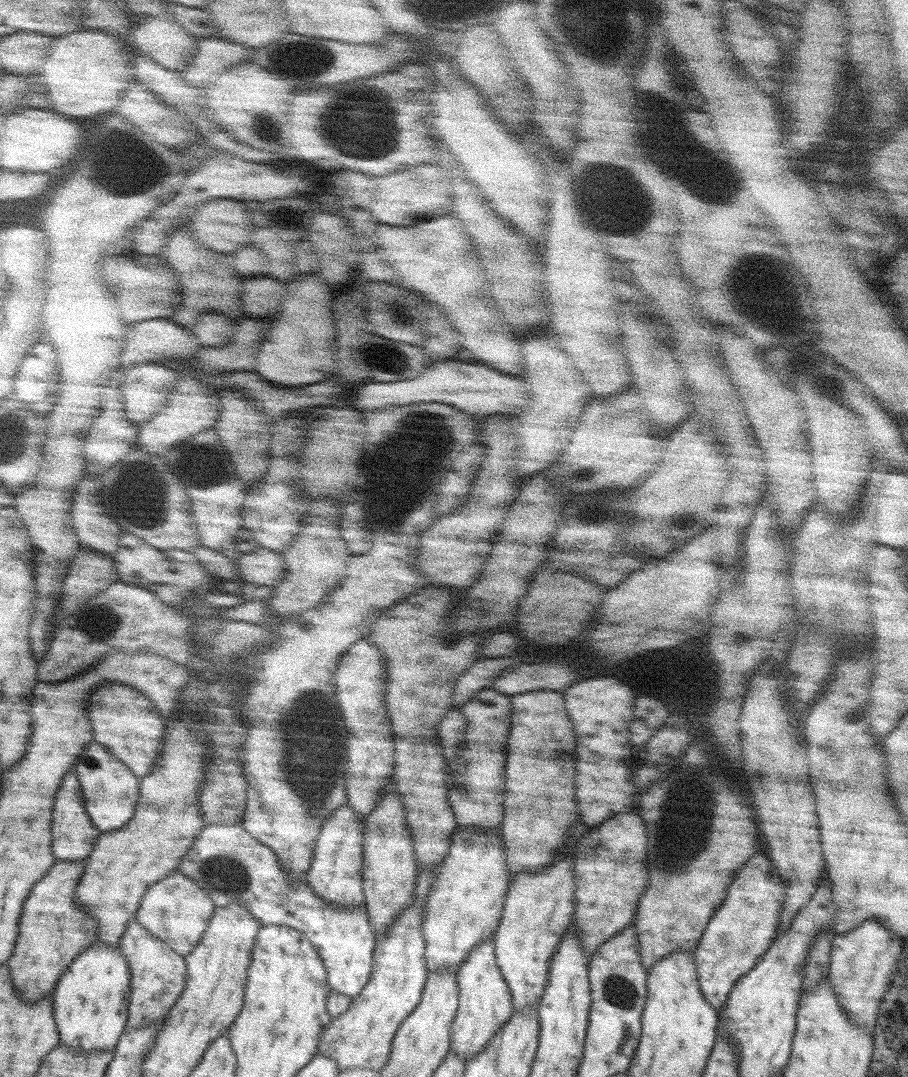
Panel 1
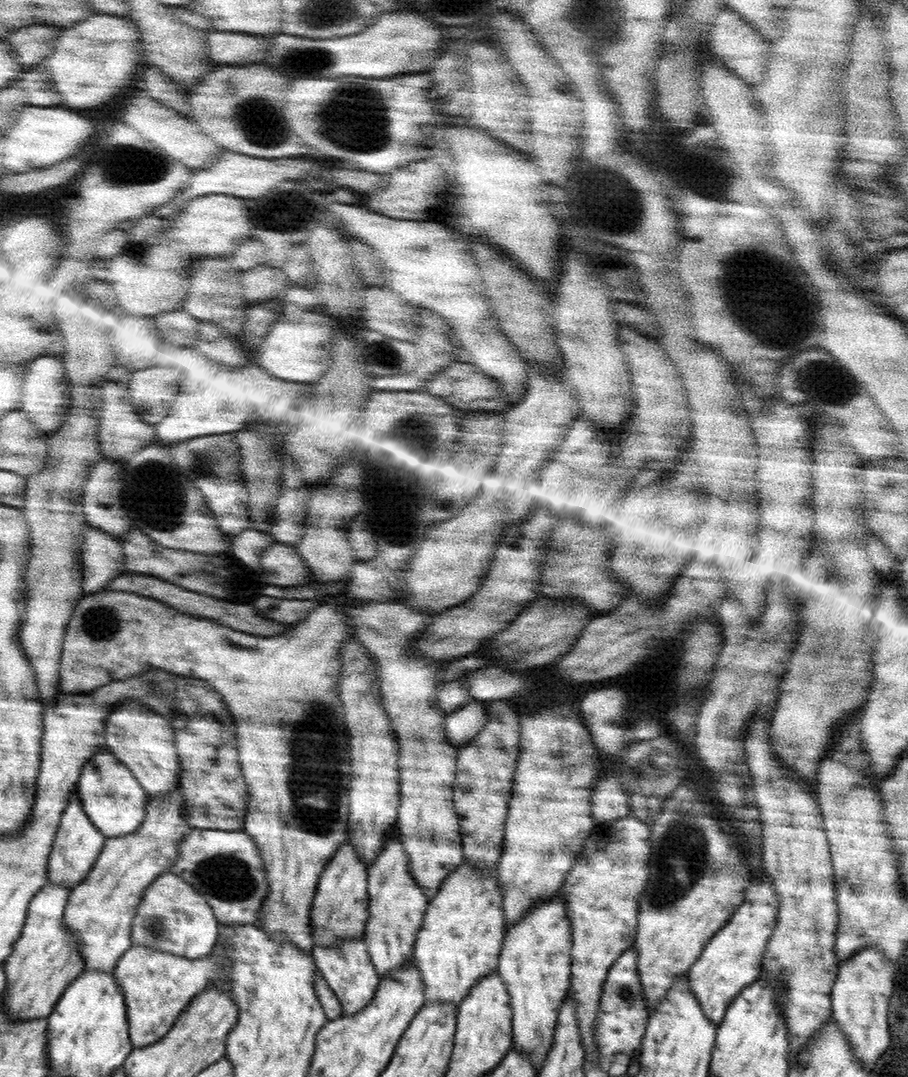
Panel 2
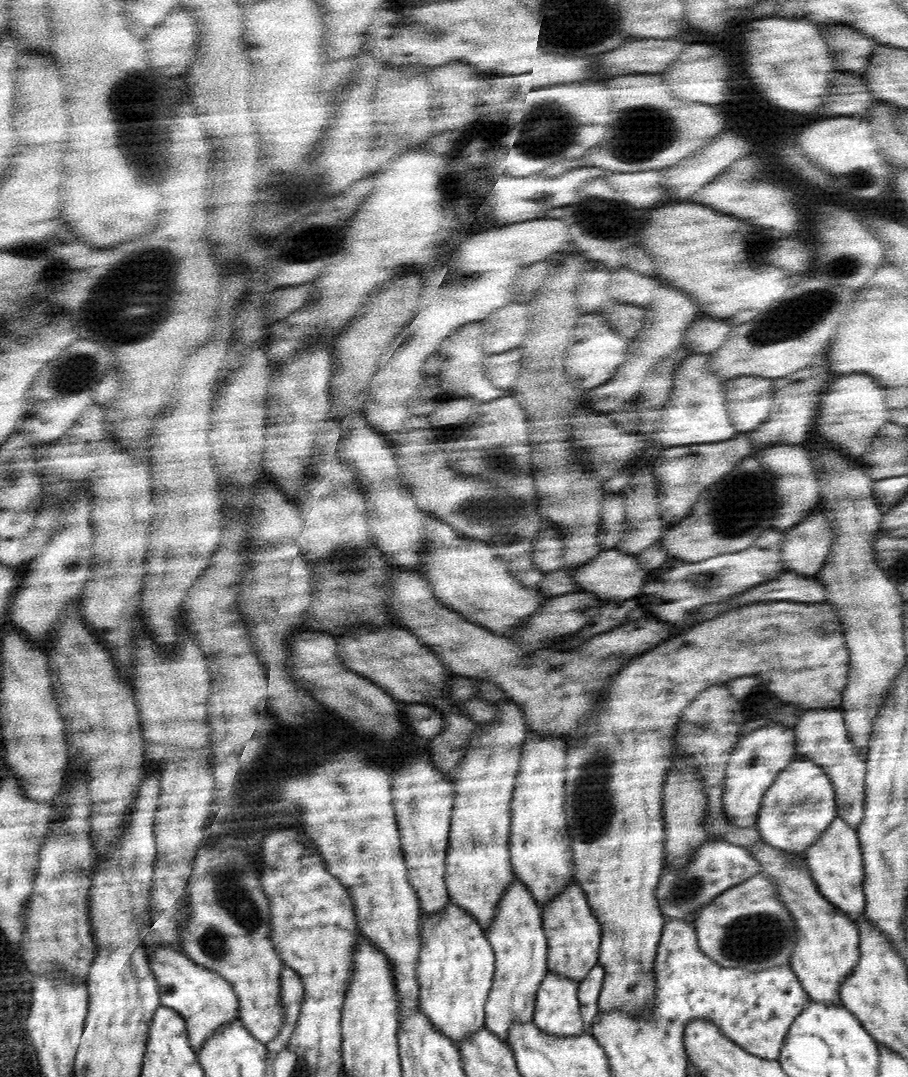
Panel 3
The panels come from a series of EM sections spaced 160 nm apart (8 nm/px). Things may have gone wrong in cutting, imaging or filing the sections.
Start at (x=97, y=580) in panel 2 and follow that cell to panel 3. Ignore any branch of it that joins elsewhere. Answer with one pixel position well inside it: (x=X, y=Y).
(x=803, y=548)

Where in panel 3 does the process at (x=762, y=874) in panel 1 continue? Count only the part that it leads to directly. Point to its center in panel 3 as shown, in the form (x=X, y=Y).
(x=204, y=1000)

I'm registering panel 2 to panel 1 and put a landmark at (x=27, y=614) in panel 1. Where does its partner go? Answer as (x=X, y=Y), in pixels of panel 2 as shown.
(x=32, y=616)

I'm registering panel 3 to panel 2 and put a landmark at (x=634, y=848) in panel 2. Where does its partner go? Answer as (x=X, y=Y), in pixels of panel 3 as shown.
(x=274, y=856)

